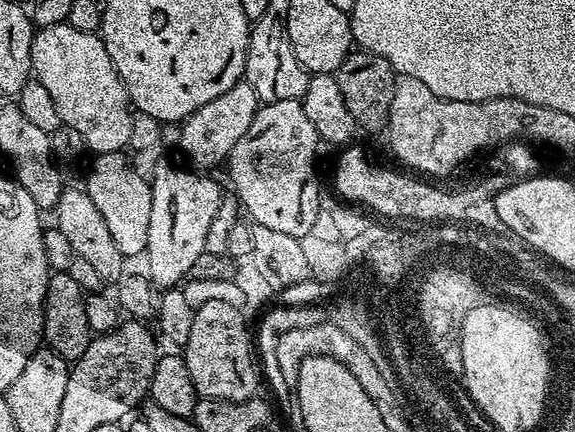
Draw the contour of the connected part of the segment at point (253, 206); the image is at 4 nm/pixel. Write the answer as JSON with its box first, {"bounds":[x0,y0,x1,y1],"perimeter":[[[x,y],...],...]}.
{"bounds":[228,101,320,237],"perimeter":[[[276,101],[259,106],[256,117],[252,117],[252,125],[236,141],[228,160],[230,179],[234,182],[233,194],[236,196],[241,210],[251,215],[255,224],[268,226],[279,233],[301,237],[312,229],[316,222],[320,202],[318,202],[318,167],[314,158],[318,155],[320,140],[316,129],[312,129],[312,121],[308,121],[308,113],[304,113],[299,101]]]}

